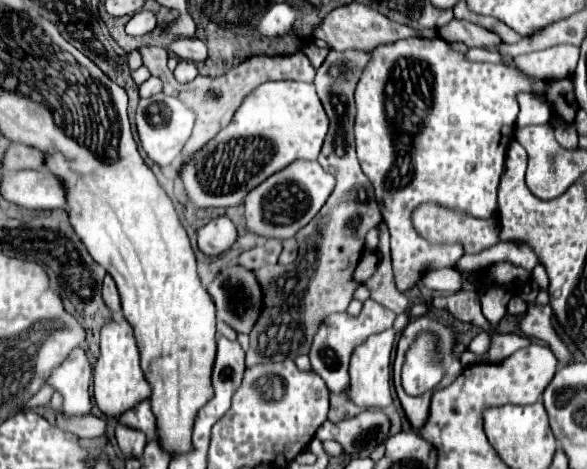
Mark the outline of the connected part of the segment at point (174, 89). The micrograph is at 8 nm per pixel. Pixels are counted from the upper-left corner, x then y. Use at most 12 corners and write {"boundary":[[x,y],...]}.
{"boundary":[[303,52],[256,54],[222,76],[162,92],[196,114],[178,170],[224,126],[268,80],[313,82]]}

